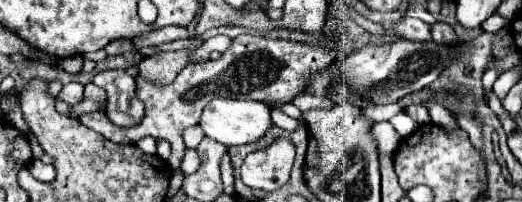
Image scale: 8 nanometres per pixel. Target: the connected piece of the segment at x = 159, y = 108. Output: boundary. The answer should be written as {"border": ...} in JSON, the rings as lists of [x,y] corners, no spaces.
{"border":[[[241,34],[235,40],[231,40],[229,50],[223,52],[219,60],[209,60],[195,66],[185,66],[175,82],[167,86],[155,86],[141,76],[135,77],[137,97],[145,104],[145,116],[141,124],[131,126],[127,130],[121,130],[115,126],[105,112],[91,112],[83,114],[79,122],[101,136],[105,136],[111,142],[123,142],[123,144],[135,144],[143,136],[153,138],[165,138],[171,144],[171,158],[169,165],[175,172],[181,171],[181,161],[185,156],[185,144],[181,138],[181,132],[197,124],[201,120],[201,112],[207,102],[213,98],[233,98],[233,100],[261,100],[269,104],[271,108],[291,102],[295,96],[303,94],[303,90],[311,84],[313,76],[327,68],[335,54],[339,54],[339,48],[329,46],[307,46],[307,44],[295,44],[287,40],[269,40],[263,36],[249,36]]]}

